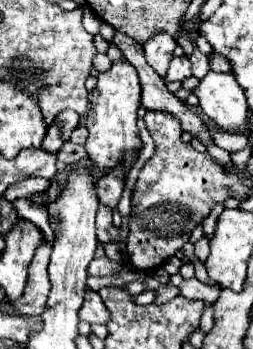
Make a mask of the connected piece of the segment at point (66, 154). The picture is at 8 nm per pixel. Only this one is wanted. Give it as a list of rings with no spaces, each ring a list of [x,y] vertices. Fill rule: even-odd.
[[[66,142],[57,152],[57,159],[66,165],[76,165],[82,158],[86,157],[84,146],[74,146],[72,142]]]

